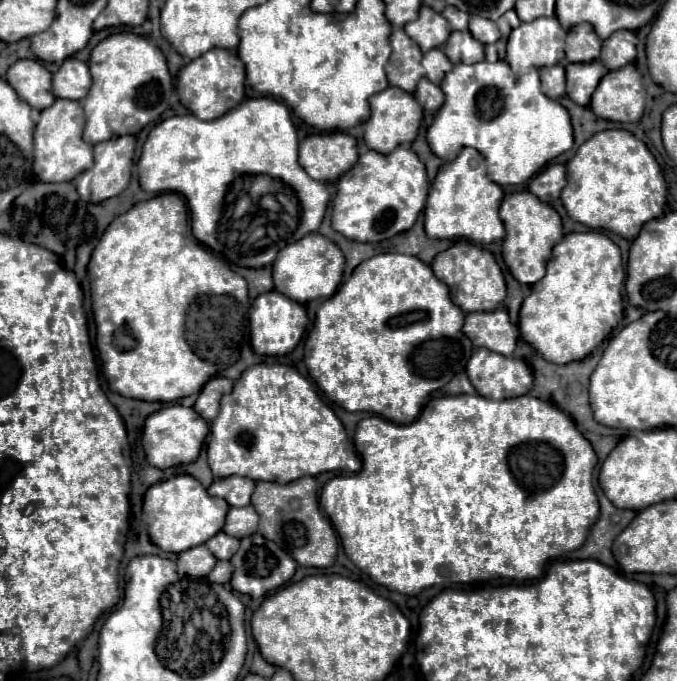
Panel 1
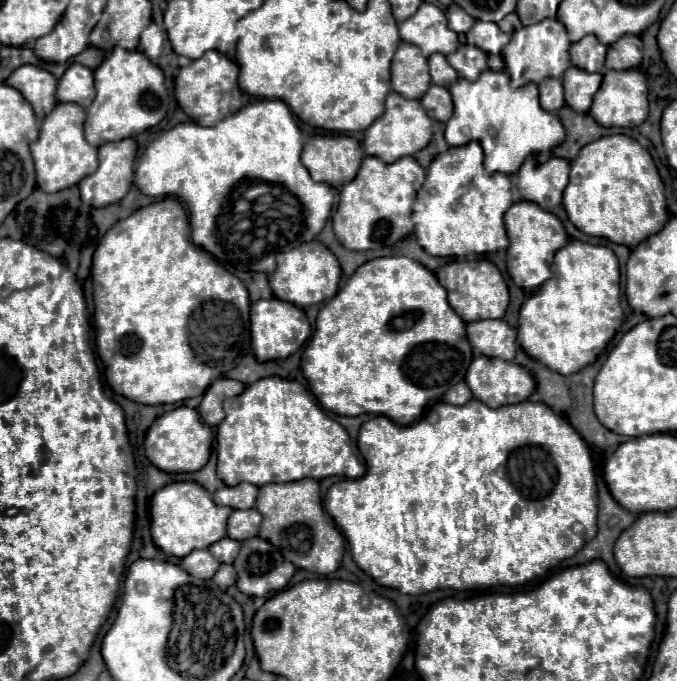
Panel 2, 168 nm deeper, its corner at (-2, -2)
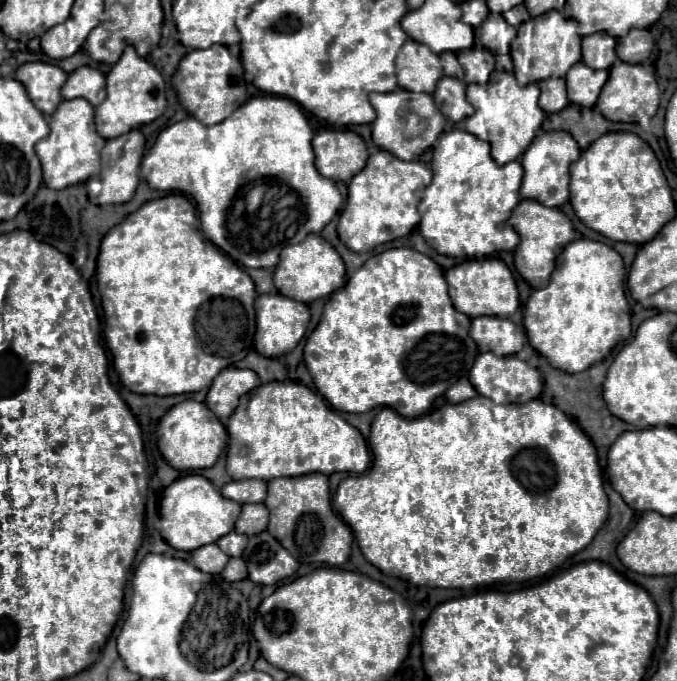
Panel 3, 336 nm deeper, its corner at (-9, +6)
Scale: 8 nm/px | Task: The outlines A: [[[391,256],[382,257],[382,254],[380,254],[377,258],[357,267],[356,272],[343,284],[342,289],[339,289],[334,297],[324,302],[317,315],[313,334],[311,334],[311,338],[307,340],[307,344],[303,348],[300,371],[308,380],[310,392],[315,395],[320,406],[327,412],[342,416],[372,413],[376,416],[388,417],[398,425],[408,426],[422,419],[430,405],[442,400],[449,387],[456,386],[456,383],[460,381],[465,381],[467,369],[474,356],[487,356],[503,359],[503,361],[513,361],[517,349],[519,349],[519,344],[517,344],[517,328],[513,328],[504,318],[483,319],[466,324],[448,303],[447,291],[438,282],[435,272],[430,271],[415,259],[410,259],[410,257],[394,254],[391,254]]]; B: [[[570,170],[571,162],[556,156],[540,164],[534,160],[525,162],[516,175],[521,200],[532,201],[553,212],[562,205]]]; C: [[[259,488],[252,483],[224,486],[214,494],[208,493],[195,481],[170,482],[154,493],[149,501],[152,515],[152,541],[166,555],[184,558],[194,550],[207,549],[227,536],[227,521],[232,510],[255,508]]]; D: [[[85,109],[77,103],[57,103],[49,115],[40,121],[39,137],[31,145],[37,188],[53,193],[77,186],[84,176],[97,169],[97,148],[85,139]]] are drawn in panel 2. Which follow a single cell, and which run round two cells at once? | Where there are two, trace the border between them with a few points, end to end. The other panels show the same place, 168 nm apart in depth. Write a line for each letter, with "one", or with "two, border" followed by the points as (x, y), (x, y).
A: two, border (467, 324), (465, 326), (466, 337), (474, 355)
B: one
C: two, border (212, 494), (211, 497), (217, 504), (224, 504), (233, 509)
D: one

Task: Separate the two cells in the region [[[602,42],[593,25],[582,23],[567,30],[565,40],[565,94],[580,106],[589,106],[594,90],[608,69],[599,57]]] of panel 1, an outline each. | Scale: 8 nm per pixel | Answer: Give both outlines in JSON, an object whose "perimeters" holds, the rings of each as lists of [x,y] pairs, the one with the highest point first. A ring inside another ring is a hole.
{"perimeters":[[[[582,23],[567,30],[565,40],[565,61],[572,63],[599,60],[602,42],[593,25]]],[[[564,61],[566,74],[565,94],[580,106],[589,106],[594,90],[608,69],[601,61],[572,63]]]]}

